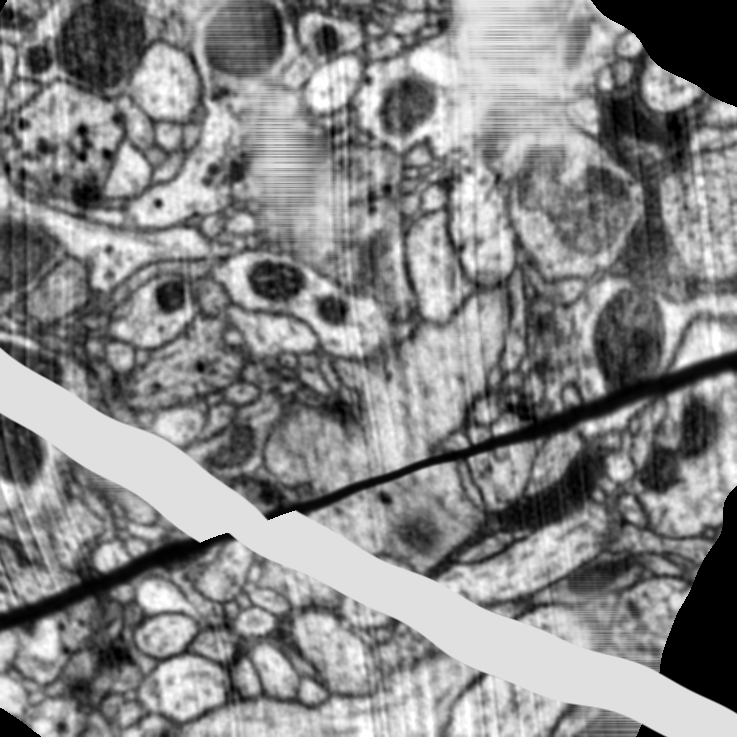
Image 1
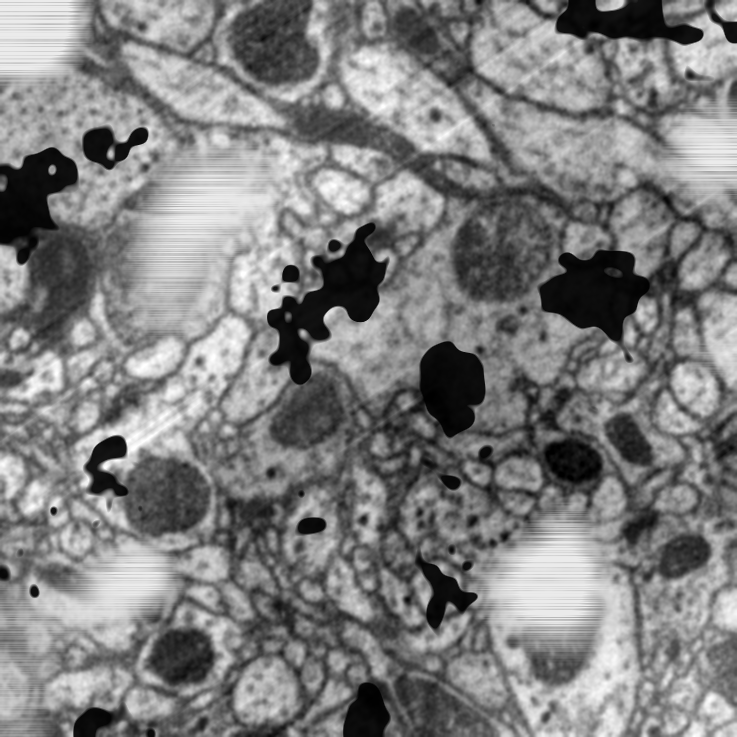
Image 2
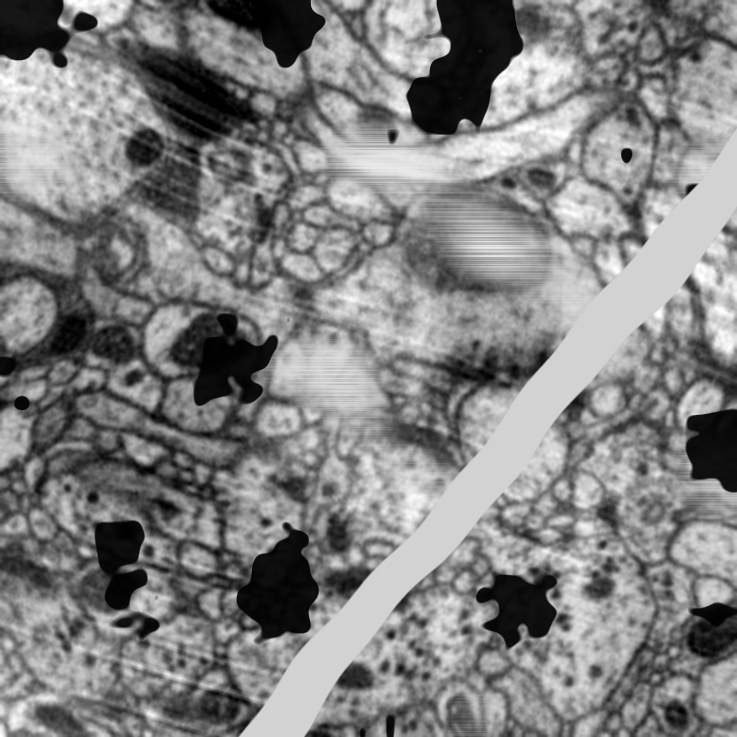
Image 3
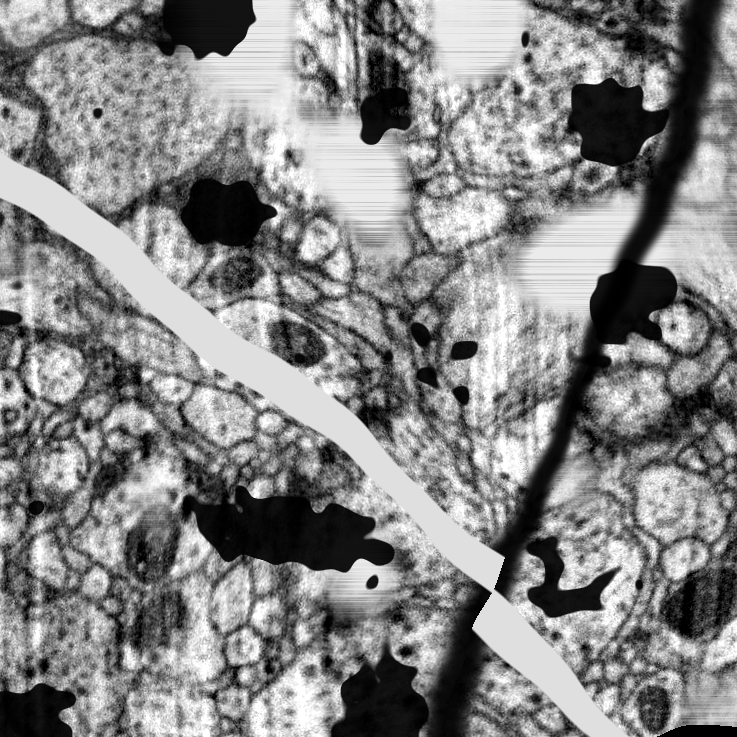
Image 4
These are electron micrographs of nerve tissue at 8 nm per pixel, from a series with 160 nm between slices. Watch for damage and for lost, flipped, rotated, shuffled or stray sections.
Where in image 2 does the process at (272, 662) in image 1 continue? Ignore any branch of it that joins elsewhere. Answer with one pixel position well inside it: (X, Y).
(702, 267)

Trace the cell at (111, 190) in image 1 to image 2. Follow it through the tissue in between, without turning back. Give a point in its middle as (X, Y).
(336, 692)

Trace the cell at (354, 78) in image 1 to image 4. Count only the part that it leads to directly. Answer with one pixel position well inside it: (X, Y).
(232, 602)

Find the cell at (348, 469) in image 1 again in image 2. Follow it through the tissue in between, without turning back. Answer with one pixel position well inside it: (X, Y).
(493, 301)

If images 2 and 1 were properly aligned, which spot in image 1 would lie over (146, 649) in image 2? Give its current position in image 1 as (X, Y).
(274, 9)

